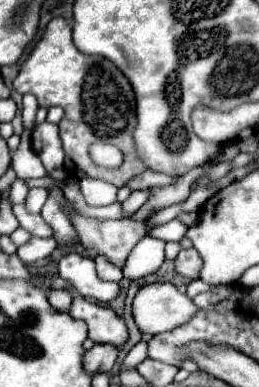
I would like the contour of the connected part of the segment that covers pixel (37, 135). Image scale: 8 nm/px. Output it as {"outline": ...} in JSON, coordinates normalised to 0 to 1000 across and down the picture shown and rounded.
{"outline":[[[189,313],[151,318],[120,344],[120,380],[158,411],[181,447],[197,447],[220,432],[243,432],[243,380],[220,323]]]}

